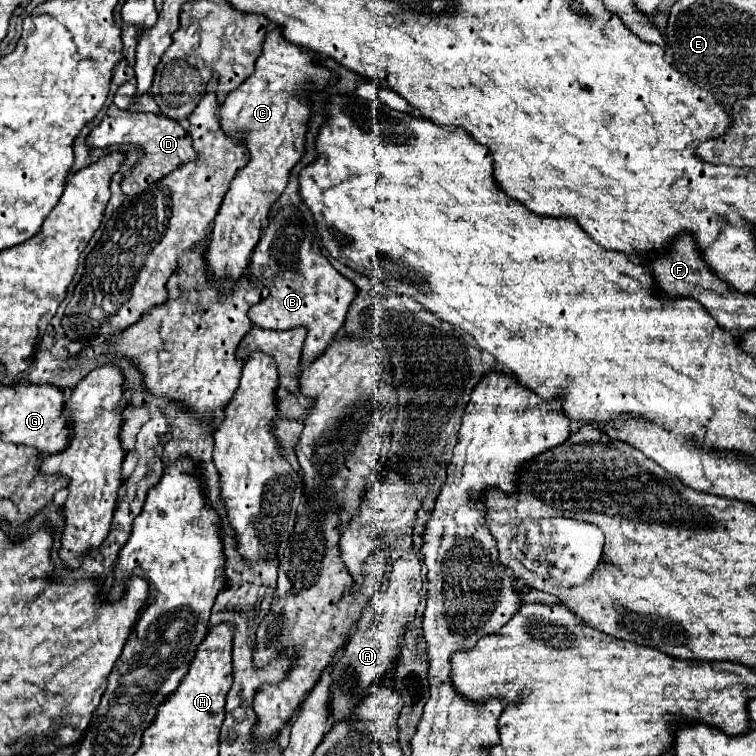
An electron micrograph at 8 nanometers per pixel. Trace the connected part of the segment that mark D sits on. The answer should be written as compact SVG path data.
M111 105L101 121L99 127L93 129L93 133L89 135L87 143L91 147L109 147L109 145L123 145L123 143L135 143L141 145L145 149L145 157L135 165L131 177L125 177L121 183L121 189L125 195L133 197L143 193L151 183L163 179L165 175L169 175L173 169L179 169L181 165L195 161L199 155L193 149L193 139L189 137L189 133L173 119L163 117L163 115L153 115L153 113L131 113L131 111L123 111L117 109L115 105Z

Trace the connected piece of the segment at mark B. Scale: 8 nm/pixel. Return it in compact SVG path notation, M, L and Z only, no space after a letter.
M287 205L281 211L277 211L277 215L273 215L251 255L251 265L249 265L249 275L253 281L259 281L263 285L269 287L269 297L265 297L263 301L259 301L257 305L251 307L251 321L253 325L261 327L261 329L293 329L299 325L305 325L309 329L305 345L303 345L303 363L311 363L315 357L319 357L323 353L323 349L333 341L333 337L339 333L339 329L343 327L347 309L351 305L351 301L357 295L357 287L343 277L329 261L327 257L321 253L315 235L307 229L307 223L303 221L303 217L299 215L297 207Z

